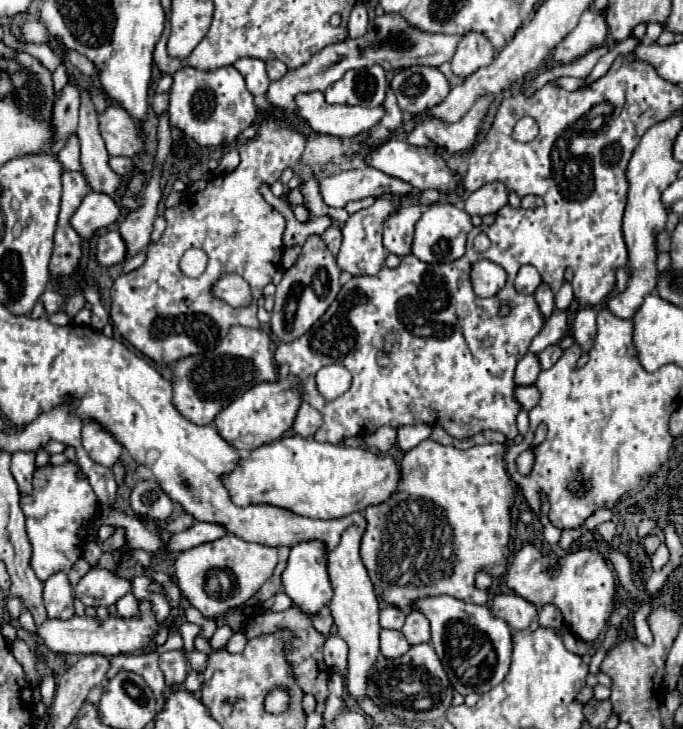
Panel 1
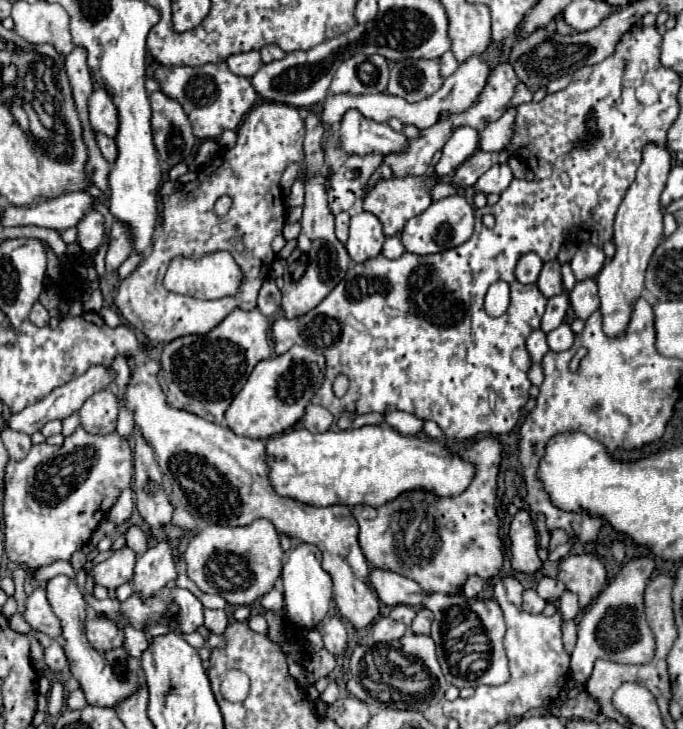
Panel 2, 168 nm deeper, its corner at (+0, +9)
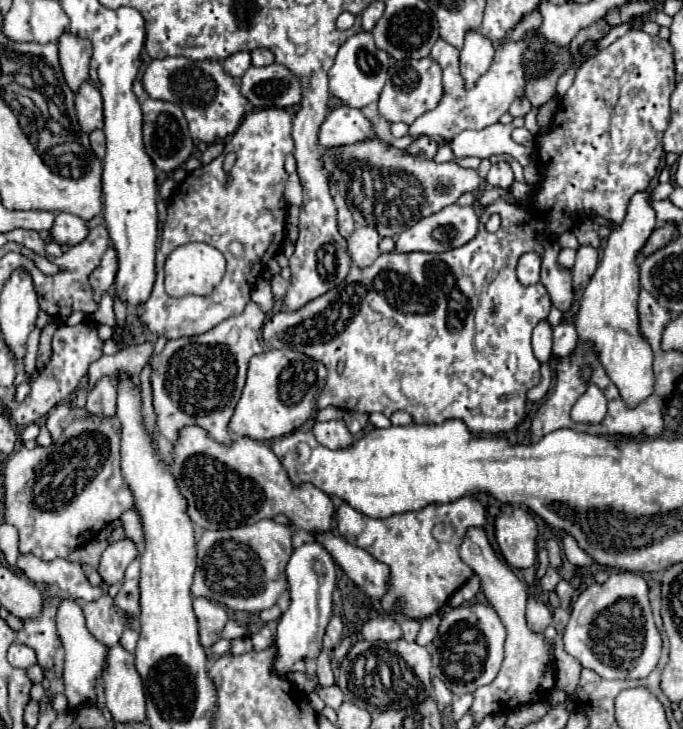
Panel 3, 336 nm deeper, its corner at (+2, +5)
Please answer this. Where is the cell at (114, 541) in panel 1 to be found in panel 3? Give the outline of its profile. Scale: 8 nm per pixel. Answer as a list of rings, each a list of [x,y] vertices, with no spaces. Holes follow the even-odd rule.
[[[127,628],[127,630],[123,632],[123,636],[121,636],[121,646],[123,646],[123,648],[125,648],[127,652],[135,654],[135,646],[137,646],[138,640],[139,640],[139,632],[135,632],[135,630]]]

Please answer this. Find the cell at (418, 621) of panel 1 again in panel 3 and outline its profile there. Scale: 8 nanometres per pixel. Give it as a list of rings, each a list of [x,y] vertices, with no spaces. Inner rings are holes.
[[[433,614],[429,618],[423,618],[421,620],[421,630],[417,634],[417,644],[421,644],[421,646],[431,644],[431,640],[437,634],[437,628],[439,628],[439,614]]]

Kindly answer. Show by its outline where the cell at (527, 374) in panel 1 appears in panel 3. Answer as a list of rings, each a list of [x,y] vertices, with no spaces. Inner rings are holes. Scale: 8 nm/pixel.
[[[543,320],[533,330],[533,352],[539,362],[547,362],[551,358],[551,342],[551,326],[547,324],[547,320]]]

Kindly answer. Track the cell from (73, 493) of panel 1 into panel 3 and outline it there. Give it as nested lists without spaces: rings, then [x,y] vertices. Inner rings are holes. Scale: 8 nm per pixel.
[[[59,404],[55,406],[51,412],[49,412],[49,432],[53,436],[53,444],[43,448],[43,446],[37,446],[33,450],[27,450],[27,448],[19,448],[13,456],[9,456],[9,460],[5,462],[3,466],[3,486],[5,486],[5,522],[15,526],[19,530],[19,552],[21,554],[33,554],[41,560],[53,560],[53,558],[67,558],[75,548],[91,542],[109,522],[117,520],[123,512],[131,510],[133,508],[133,494],[129,490],[129,484],[127,480],[123,478],[123,472],[121,472],[121,456],[119,456],[119,450],[121,450],[121,426],[119,426],[119,420],[117,418],[107,418],[107,422],[103,422],[101,418],[95,418],[93,414],[87,414],[85,410],[77,410],[73,408],[71,404]]]

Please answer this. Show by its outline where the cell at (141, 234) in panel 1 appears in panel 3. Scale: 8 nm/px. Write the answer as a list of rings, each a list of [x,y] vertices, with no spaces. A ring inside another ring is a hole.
[[[113,246],[107,248],[101,264],[95,268],[95,272],[91,274],[91,286],[93,286],[94,300],[99,303],[103,292],[107,292],[113,284],[115,284],[115,274],[117,274],[117,250]]]

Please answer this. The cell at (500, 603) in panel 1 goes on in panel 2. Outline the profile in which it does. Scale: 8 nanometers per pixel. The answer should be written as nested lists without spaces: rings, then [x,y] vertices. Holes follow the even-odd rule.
[[[525,590],[525,594],[523,594],[523,608],[525,608],[527,612],[531,612],[531,614],[541,614],[543,608],[545,608],[545,604],[547,604],[547,602],[545,602],[541,596],[537,596],[535,590]]]

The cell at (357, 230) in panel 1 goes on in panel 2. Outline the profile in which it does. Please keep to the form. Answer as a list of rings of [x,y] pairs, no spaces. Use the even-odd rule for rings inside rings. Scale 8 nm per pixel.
[[[369,212],[355,214],[351,218],[349,228],[349,240],[347,240],[347,252],[353,262],[365,262],[369,258],[375,258],[381,254],[385,242],[385,234],[381,230],[381,222],[371,216]]]

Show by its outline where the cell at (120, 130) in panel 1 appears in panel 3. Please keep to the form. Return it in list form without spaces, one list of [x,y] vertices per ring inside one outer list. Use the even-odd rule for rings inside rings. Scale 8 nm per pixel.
[[[85,82],[79,88],[79,92],[75,94],[75,108],[77,108],[81,130],[85,134],[91,134],[93,130],[103,128],[103,98],[95,86]]]

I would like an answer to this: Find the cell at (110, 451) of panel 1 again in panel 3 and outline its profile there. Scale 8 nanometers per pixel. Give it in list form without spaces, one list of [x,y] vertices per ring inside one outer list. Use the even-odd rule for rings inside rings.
[[[103,378],[89,392],[85,410],[99,418],[111,418],[115,416],[115,402],[117,402],[117,388],[109,378]]]

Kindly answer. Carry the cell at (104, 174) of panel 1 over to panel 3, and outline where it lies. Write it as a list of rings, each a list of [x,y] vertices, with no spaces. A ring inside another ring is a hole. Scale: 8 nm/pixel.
[[[69,32],[63,34],[63,38],[59,38],[59,60],[69,88],[77,92],[79,86],[89,78],[87,72],[91,60],[91,42],[75,38]]]

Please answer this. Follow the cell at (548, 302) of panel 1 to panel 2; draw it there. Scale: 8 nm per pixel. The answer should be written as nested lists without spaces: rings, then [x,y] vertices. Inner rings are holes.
[[[549,260],[549,262],[543,264],[543,270],[541,270],[539,280],[537,280],[537,286],[547,298],[565,292],[563,280],[561,280],[561,264],[557,260]]]

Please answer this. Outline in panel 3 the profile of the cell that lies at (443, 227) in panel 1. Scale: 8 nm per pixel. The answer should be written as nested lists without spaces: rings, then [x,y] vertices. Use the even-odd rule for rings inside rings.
[[[449,204],[443,210],[419,220],[411,228],[403,230],[395,240],[395,250],[397,252],[447,252],[447,250],[459,248],[459,246],[467,244],[471,238],[475,238],[477,224],[479,224],[479,218],[471,206]]]

